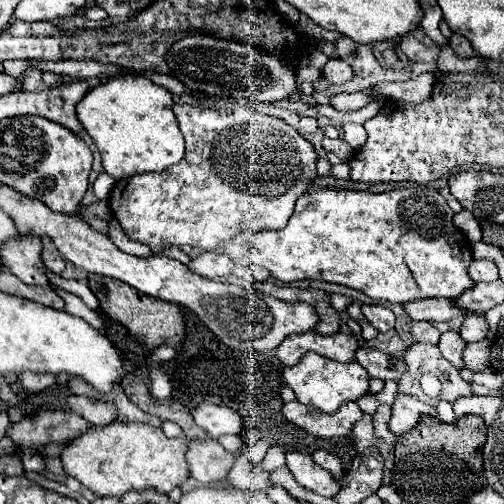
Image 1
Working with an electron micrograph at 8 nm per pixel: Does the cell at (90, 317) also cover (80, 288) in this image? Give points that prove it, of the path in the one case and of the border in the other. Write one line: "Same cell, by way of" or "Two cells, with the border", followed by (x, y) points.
Two cells, with the border (59, 289), (77, 295), (77, 297), (84, 301), (85, 305), (88, 305), (93, 311), (97, 312)

